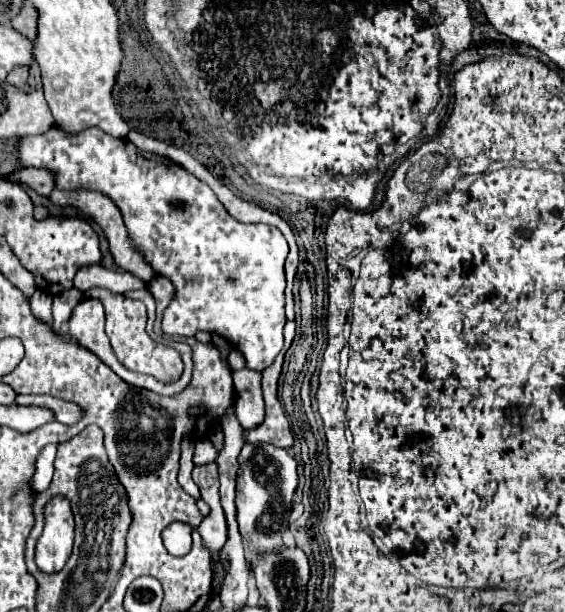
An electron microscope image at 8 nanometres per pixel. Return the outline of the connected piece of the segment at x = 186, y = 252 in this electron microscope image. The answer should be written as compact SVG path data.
M60 127L48 129L42 135L26 135L16 141L16 159L22 167L48 169L54 175L54 189L62 191L100 191L108 195L122 211L128 239L156 275L166 277L174 285L174 299L162 317L162 333L194 337L198 331L218 333L236 351L246 357L246 367L264 371L284 347L282 329L286 325L284 315L284 261L288 245L282 233L264 223L244 225L236 221L224 205L216 199L214 191L206 183L196 179L184 167L170 159L142 153L128 139L116 139L98 127L88 127L76 135L62 131Z

